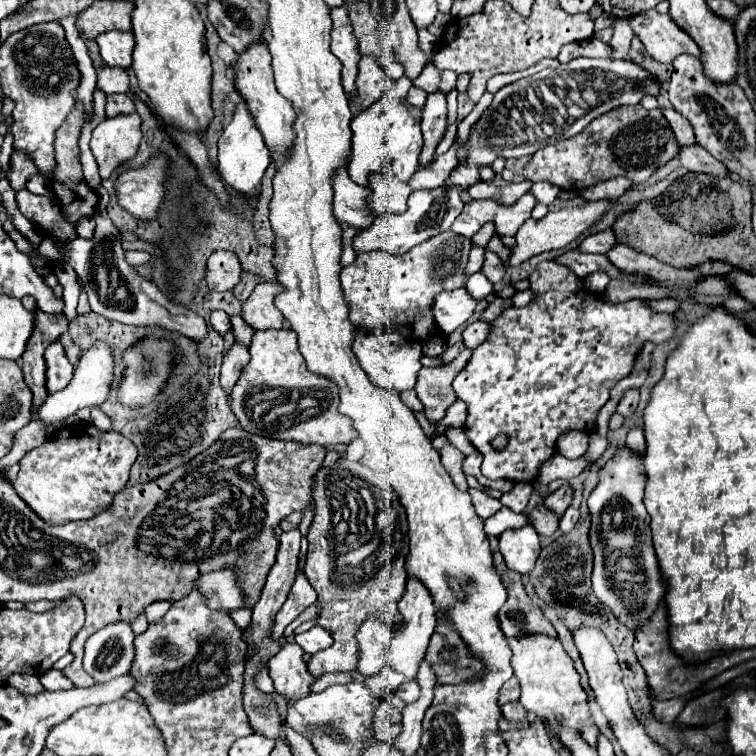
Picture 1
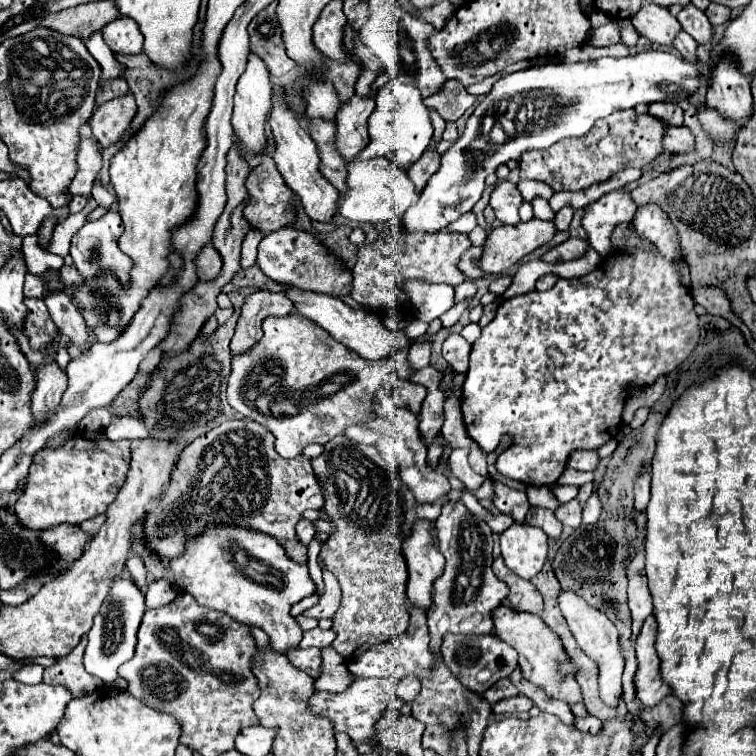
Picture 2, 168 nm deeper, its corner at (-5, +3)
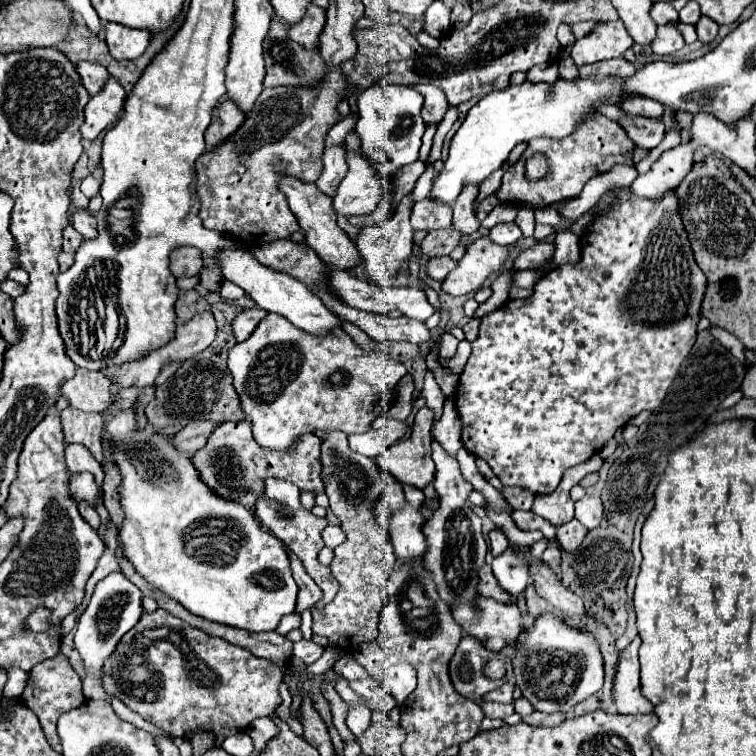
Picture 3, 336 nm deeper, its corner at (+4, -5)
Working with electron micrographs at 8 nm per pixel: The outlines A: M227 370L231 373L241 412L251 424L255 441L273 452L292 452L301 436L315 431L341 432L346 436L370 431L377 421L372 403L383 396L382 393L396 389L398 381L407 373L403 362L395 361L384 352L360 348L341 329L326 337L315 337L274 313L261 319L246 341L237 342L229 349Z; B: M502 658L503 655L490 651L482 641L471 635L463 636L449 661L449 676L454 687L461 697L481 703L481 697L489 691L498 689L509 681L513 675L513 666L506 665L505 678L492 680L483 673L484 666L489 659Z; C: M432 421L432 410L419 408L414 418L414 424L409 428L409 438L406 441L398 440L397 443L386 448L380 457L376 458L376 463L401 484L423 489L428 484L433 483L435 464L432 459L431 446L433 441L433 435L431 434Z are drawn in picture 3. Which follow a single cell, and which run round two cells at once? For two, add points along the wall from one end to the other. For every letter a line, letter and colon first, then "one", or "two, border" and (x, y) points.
A: one
B: one
C: one

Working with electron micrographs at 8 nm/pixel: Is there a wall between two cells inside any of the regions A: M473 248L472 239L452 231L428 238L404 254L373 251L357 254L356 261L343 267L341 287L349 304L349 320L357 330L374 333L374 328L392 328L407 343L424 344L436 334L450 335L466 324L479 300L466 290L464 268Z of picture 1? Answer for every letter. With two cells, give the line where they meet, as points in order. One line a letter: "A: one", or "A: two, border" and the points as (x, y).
A: two, border (464, 287), (442, 290), (434, 298), (432, 314), (436, 327), (440, 332)

